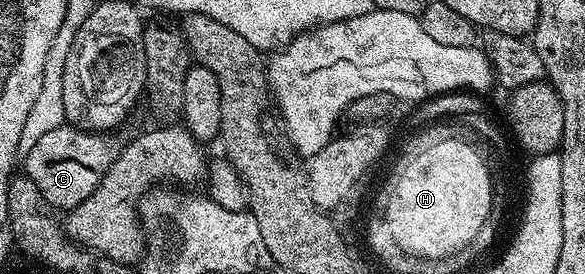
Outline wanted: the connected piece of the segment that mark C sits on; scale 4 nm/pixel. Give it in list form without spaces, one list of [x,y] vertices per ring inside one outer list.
[[[60,126],[56,130],[48,130],[36,138],[36,146],[28,150],[24,158],[25,175],[36,182],[36,190],[40,190],[43,201],[51,209],[69,210],[75,208],[96,186],[100,186],[100,178],[120,158],[120,154],[128,143],[127,137],[117,136],[117,131],[88,132],[85,128]]]

